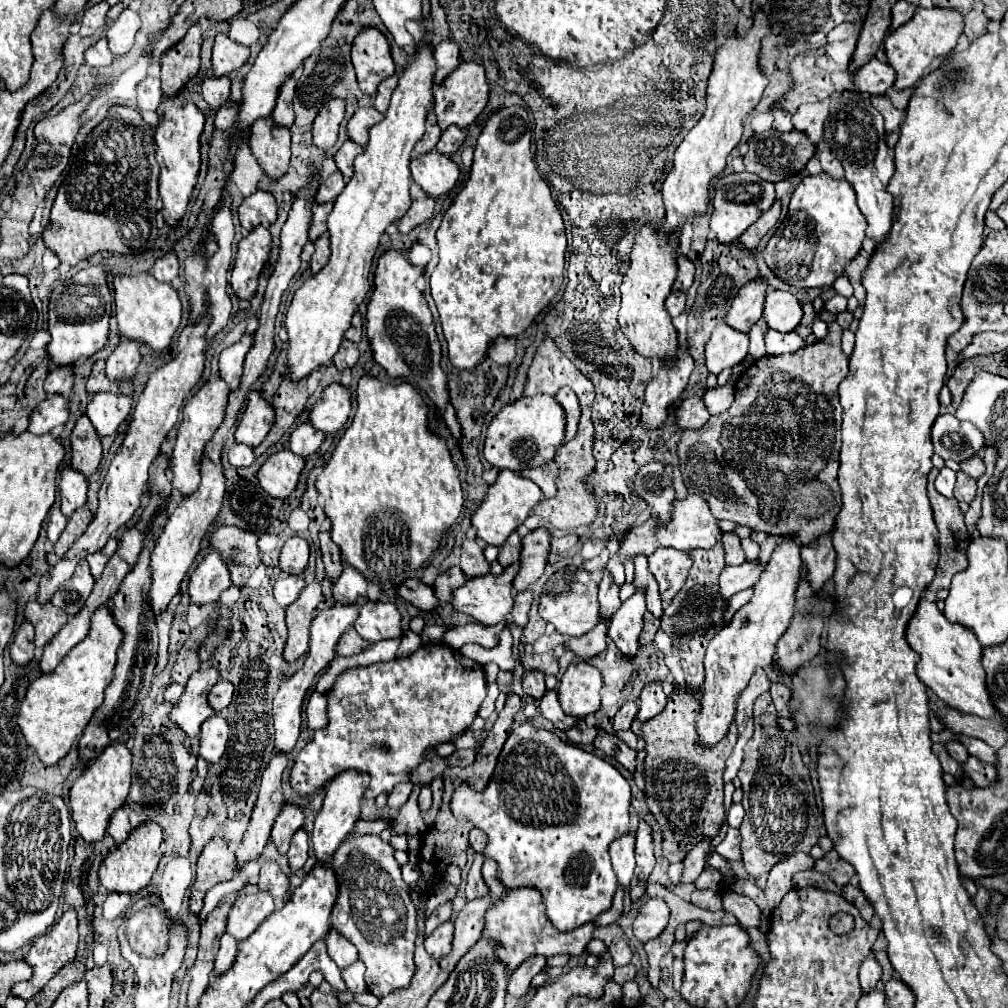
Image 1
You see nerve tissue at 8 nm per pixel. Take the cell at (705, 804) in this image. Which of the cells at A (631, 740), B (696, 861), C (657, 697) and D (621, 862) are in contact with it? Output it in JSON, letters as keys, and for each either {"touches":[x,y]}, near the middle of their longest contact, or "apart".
{"A":{"touches":[640,737]},"B":{"touches":[691,847]},"C":{"touches":[655,715]},"D":"apart"}

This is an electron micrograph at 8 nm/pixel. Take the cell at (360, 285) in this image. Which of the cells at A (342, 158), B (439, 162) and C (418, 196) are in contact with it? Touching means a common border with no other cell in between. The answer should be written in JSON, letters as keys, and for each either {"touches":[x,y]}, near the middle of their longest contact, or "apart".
{"A":{"touches":[353,165]},"B":{"touches":[409,167]},"C":{"touches":[410,204]}}

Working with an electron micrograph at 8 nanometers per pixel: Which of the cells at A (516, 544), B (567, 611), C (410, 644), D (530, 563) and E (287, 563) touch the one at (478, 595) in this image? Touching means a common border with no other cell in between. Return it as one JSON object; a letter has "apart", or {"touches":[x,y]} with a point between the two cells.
{"A":{"touches":[512,563]},"B":"apart","C":"apart","D":{"touches":[514,576]},"E":"apart"}

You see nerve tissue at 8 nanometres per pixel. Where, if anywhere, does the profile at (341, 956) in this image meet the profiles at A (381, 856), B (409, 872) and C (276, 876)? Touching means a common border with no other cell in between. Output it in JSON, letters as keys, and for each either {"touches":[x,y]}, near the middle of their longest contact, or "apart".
{"A":{"touches":[349,940]},"B":"apart","C":"apart"}

